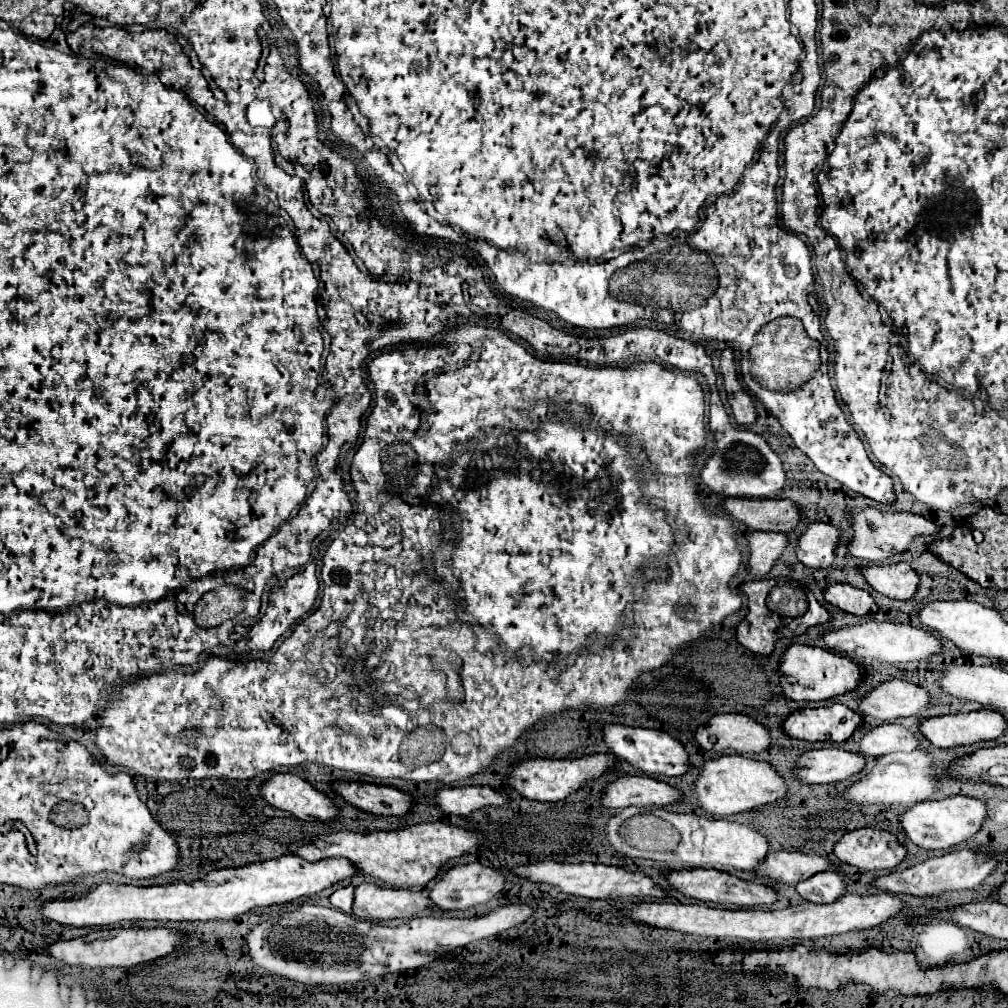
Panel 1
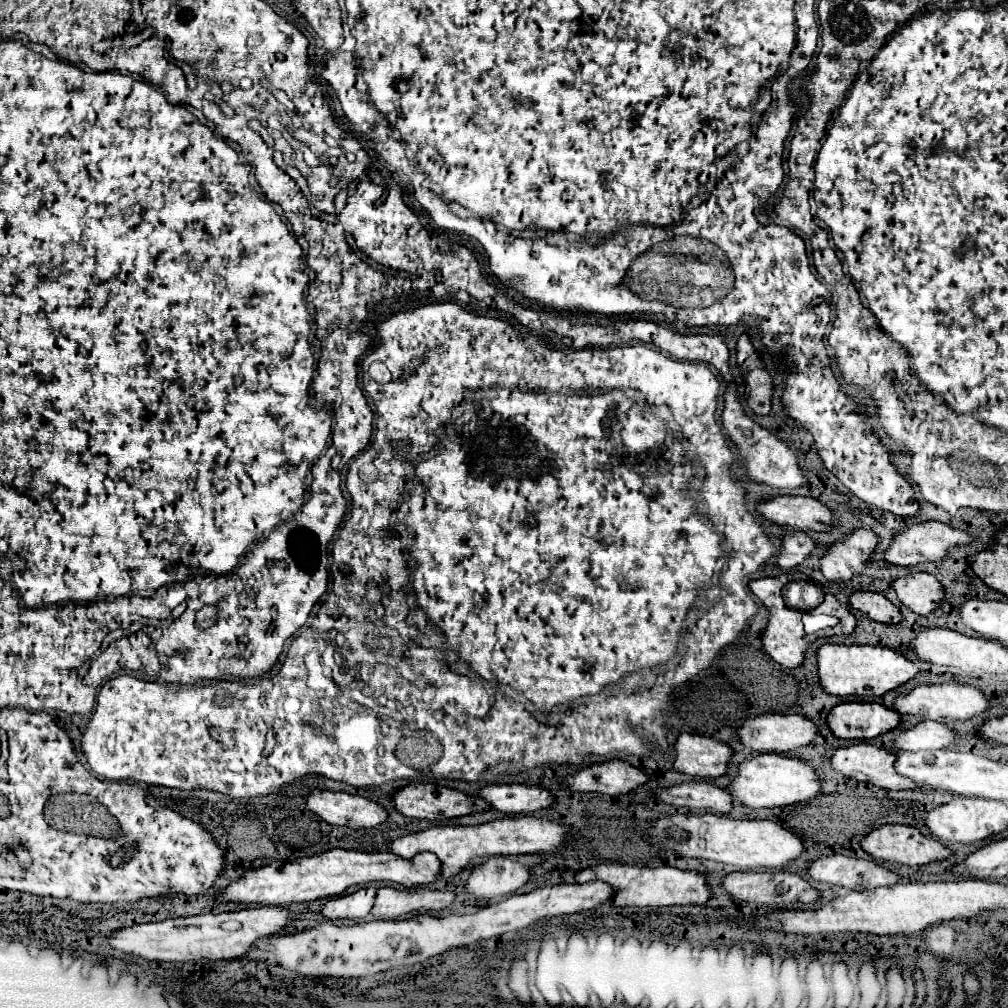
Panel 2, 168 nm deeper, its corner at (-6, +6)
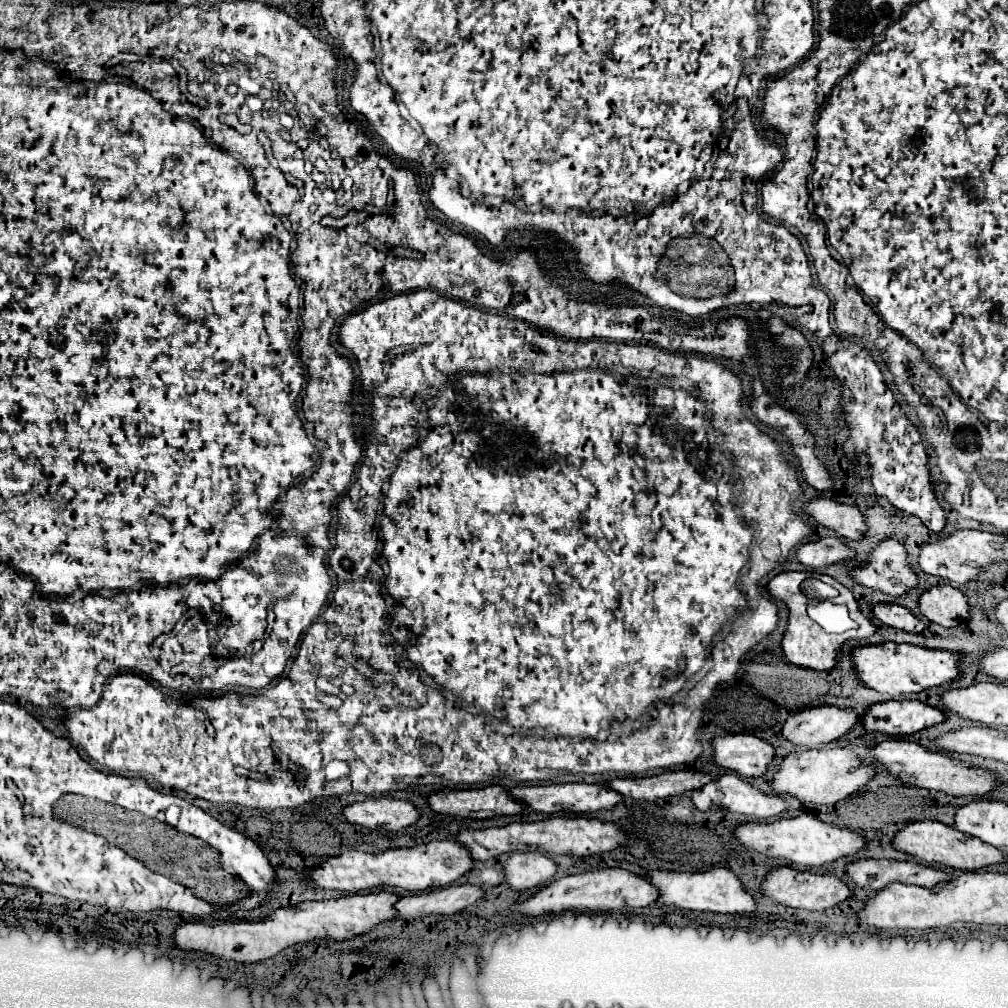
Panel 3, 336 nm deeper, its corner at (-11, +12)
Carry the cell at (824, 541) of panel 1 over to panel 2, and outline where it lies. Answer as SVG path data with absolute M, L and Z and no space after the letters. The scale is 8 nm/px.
M859 528L859 530L851 532L847 536L847 540L843 540L839 544L833 544L827 550L827 554L821 558L821 572L823 572L823 576L829 582L849 582L853 576L857 576L857 574L861 574L865 570L865 564L871 560L871 554L875 552L877 544L879 544L879 538L871 530Z

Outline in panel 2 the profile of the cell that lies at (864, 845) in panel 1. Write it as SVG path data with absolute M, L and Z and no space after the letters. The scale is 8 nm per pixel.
M901 824L879 826L867 838L863 838L861 846L875 860L905 864L905 866L941 862L953 854L939 840L921 834L913 826L901 826Z

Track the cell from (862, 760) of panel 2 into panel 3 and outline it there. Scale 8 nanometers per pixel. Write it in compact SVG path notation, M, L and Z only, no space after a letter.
M884 740L882 744L876 744L868 750L878 760L878 764L882 764L892 776L900 778L904 784L910 784L910 786L942 790L942 792L948 792L954 796L984 796L984 794L992 792L992 788L994 788L994 774L990 774L982 768L974 768L974 766L950 760L942 754L930 752L916 742Z

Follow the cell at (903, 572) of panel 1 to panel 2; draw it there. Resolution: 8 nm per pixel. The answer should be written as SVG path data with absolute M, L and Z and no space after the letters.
M917 572L895 580L893 590L897 592L899 600L919 616L927 616L929 612L937 610L941 600L945 598L941 582L925 572Z

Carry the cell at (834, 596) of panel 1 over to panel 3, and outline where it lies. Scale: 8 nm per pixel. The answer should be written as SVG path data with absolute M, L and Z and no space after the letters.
M880 602L878 606L874 606L874 616L886 626L900 628L900 630L906 630L906 632L922 632L924 630L924 624L900 604Z

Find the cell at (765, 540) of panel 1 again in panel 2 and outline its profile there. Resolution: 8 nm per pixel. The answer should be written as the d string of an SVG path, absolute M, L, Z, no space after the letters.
M789 532L783 536L783 548L777 566L783 570L797 568L815 550L815 540L805 532Z

